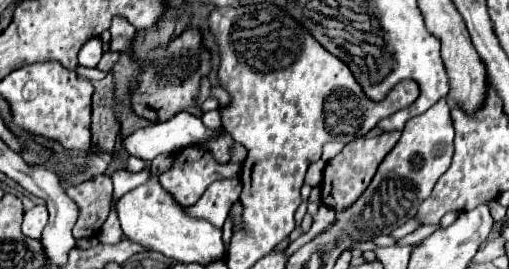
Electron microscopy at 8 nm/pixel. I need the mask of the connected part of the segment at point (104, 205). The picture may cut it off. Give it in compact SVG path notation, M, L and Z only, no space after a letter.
M105 174L97 175L92 180L69 186L67 194L81 210L81 216L73 226L73 236L97 236L109 216L109 200L113 194L111 178Z

